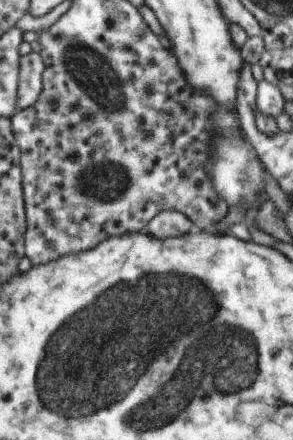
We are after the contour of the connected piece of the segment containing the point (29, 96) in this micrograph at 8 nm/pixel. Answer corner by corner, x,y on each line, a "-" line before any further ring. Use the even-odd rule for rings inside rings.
32,51
20,57
16,111
30,108
38,100
42,92
42,73
45,67
42,53

